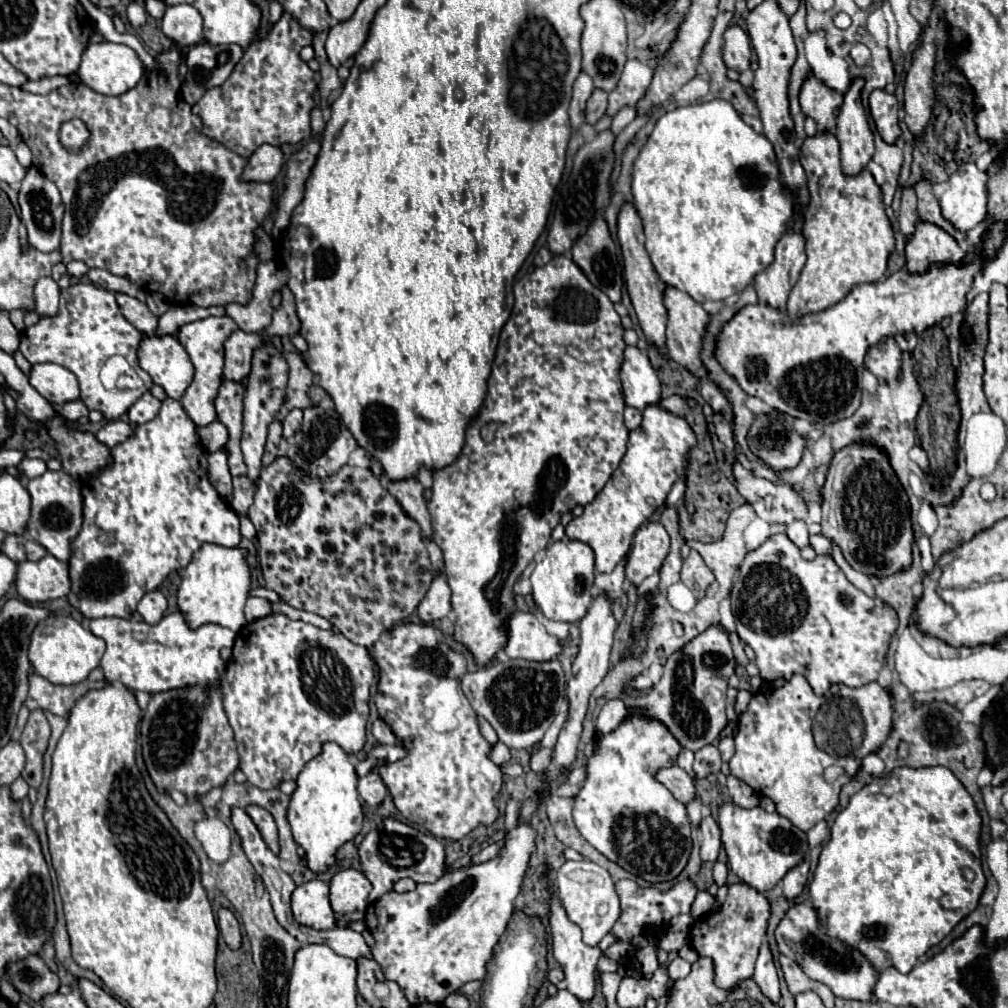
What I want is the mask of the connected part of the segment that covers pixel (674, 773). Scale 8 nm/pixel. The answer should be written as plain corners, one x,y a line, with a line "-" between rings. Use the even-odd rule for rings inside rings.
672,765
668,769
660,769
658,771
658,781
662,785
666,785
670,789
670,793
684,805
688,805
690,801
698,799
698,793
696,793
696,787
694,787
694,781
692,777
680,769
678,765

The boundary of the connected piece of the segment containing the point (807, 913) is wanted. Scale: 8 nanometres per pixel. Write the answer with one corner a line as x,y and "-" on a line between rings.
810,903
792,905
776,929
776,941
782,955
796,961
810,979
828,985
836,997
850,1001
874,1001
874,981
878,981
878,969
870,965
858,949
850,949
842,945
842,941
834,943
826,933
820,933
818,915

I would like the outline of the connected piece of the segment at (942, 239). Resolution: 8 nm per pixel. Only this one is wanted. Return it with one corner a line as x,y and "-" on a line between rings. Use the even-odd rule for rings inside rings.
918,221
916,231
906,237
904,253
906,269
910,273
920,273
934,261
956,263
964,257
964,251
958,247
954,237
930,221

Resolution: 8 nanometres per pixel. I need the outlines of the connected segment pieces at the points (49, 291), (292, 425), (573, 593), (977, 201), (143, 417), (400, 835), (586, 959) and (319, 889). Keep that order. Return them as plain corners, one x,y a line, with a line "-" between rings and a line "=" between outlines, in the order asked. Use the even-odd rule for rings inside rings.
40,277
34,283
34,301
36,301
36,313
38,315
56,315
58,311
58,285
52,277
=
300,409
290,411
288,417
284,419
282,427
284,427
284,435
286,435
286,437
290,437
290,435
294,435
298,429
302,429
302,411
300,411
=
562,539
546,549
546,557
534,567
530,575
532,597
546,619
552,621
578,621
586,615
592,603
594,585
594,551
582,541
=
976,163
960,165
954,175
950,175
950,189
940,197
942,215
952,221
952,225
960,231
970,231
974,225
986,219
986,203
988,203
988,173
980,171
=
148,391
144,393
130,409
128,409
128,417
130,417
130,423
132,425
140,425
140,423
148,423
150,419
154,419
158,415
158,409
160,409
160,401
=
390,817
384,819
382,823
378,823
378,827
372,829
362,839
362,843
358,847
358,855
360,855
362,873
372,883
370,901
376,901
384,893
392,891
392,885
398,879
410,877
416,883
434,883
444,875
444,847
442,847
442,843
436,837
422,833
416,827
410,827
410,825
390,819
=
550,885
550,933
552,933
552,955
564,969
564,981
556,985
558,990
568,989
572,995
576,995
580,1001
588,1001
594,997
596,987
596,961
602,955
598,947
590,947
582,941
582,931
578,925
574,925
556,895
556,889
=
308,881
292,893
294,919
312,929
334,929
336,917
328,901
328,885
324,881

